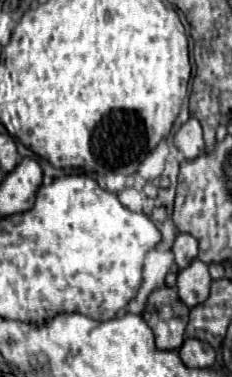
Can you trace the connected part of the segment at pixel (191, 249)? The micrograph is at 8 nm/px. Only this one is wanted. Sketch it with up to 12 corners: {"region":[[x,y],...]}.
{"region":[[179,233],[173,245],[179,269],[197,257],[197,239]]}

